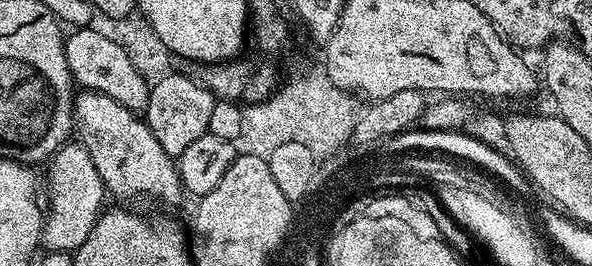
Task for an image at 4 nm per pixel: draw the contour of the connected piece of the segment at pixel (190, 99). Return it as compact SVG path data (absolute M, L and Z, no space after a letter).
M168 74L158 84L154 83L149 89L149 101L143 110L143 119L149 125L151 134L159 141L159 146L171 157L178 157L191 146L191 142L203 138L208 131L208 123L214 104L214 96L185 78L176 74Z

